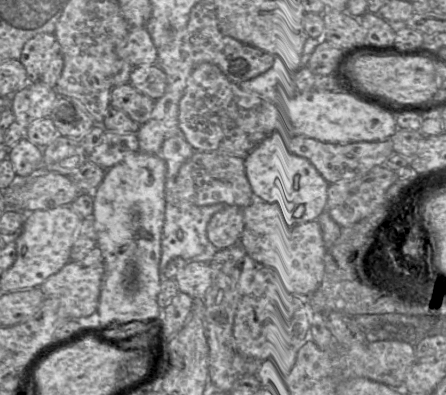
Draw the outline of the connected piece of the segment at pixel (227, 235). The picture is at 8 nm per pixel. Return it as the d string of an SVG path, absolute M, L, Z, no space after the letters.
M228 206L212 216L207 225L207 237L214 248L226 249L239 244L243 230L243 208Z

